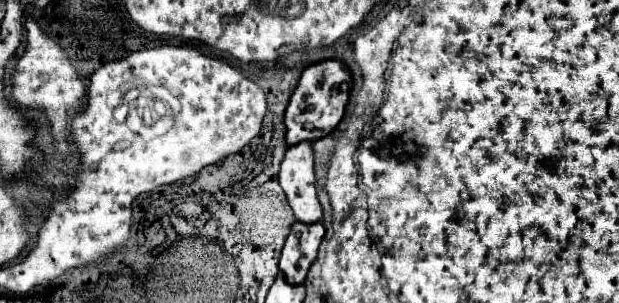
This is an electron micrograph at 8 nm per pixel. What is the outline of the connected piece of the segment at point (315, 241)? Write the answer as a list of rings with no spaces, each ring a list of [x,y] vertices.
[[[296,221],[292,225],[290,235],[282,249],[282,257],[280,257],[280,271],[286,275],[290,283],[294,285],[304,283],[306,273],[316,259],[316,251],[322,237],[324,237],[322,223],[304,225]]]

